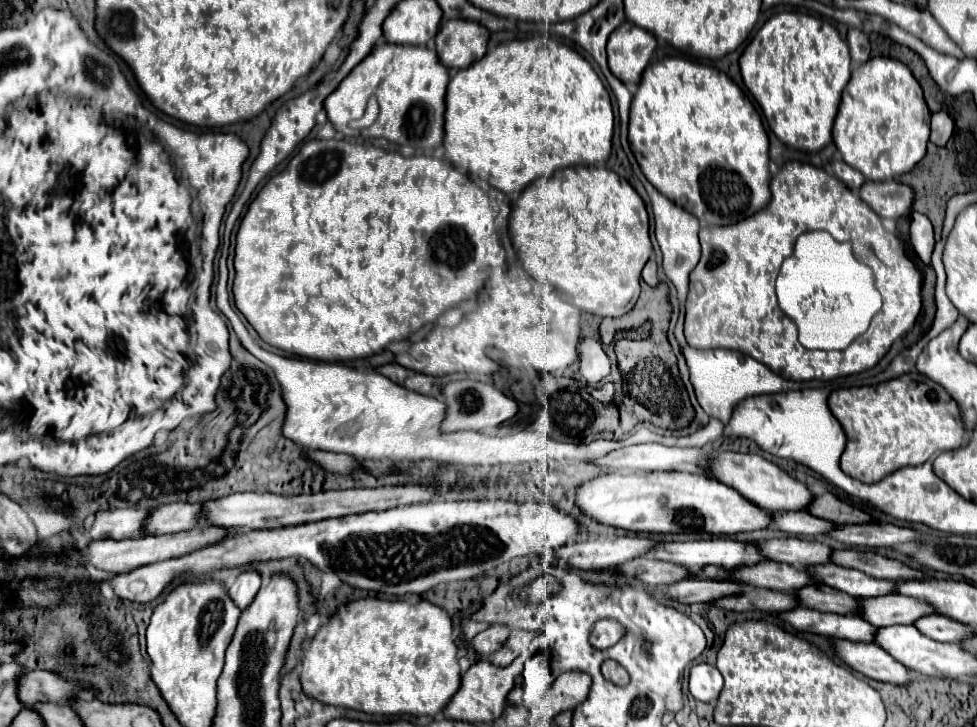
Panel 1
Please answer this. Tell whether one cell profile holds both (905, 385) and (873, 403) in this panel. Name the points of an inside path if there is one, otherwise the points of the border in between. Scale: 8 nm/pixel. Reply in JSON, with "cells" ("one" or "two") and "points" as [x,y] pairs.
{"cells":"one","points":[[886,389]]}

